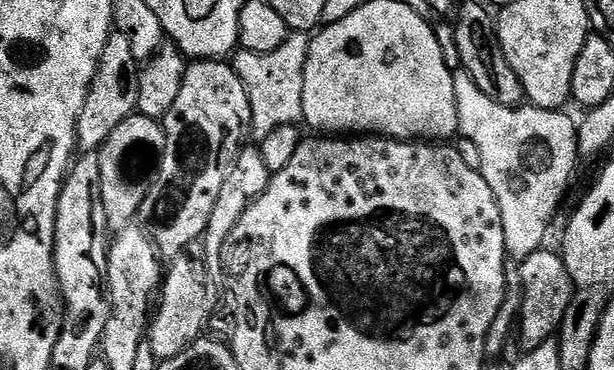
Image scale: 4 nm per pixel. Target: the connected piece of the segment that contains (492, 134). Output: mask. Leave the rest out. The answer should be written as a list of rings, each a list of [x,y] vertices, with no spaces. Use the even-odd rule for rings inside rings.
[[[465,70],[454,72],[455,99],[457,105],[458,132],[475,143],[481,156],[481,173],[495,195],[503,222],[503,237],[506,256],[514,262],[525,261],[537,249],[544,246],[545,235],[553,213],[569,185],[571,175],[580,160],[576,120],[565,114],[564,110],[539,108],[537,106],[509,106],[488,99],[483,91],[476,87]]]

